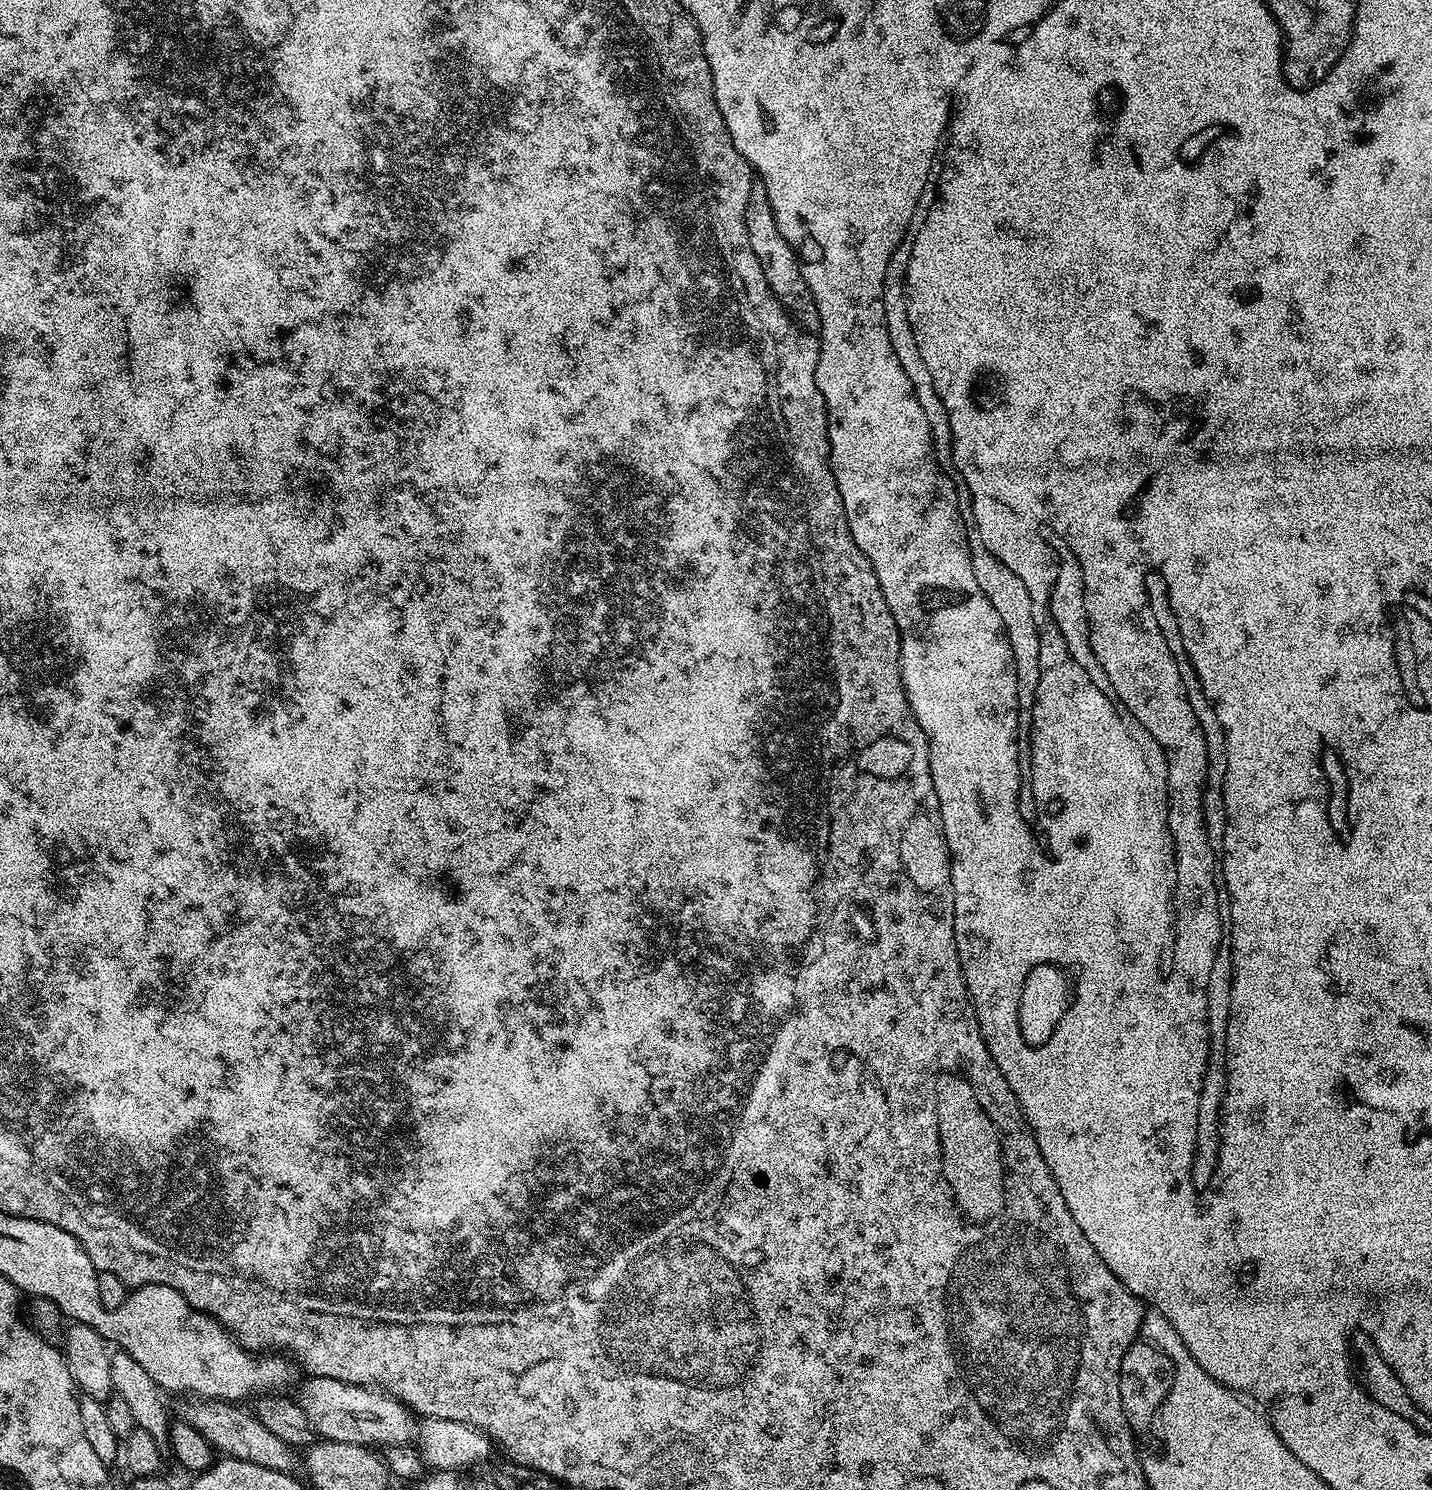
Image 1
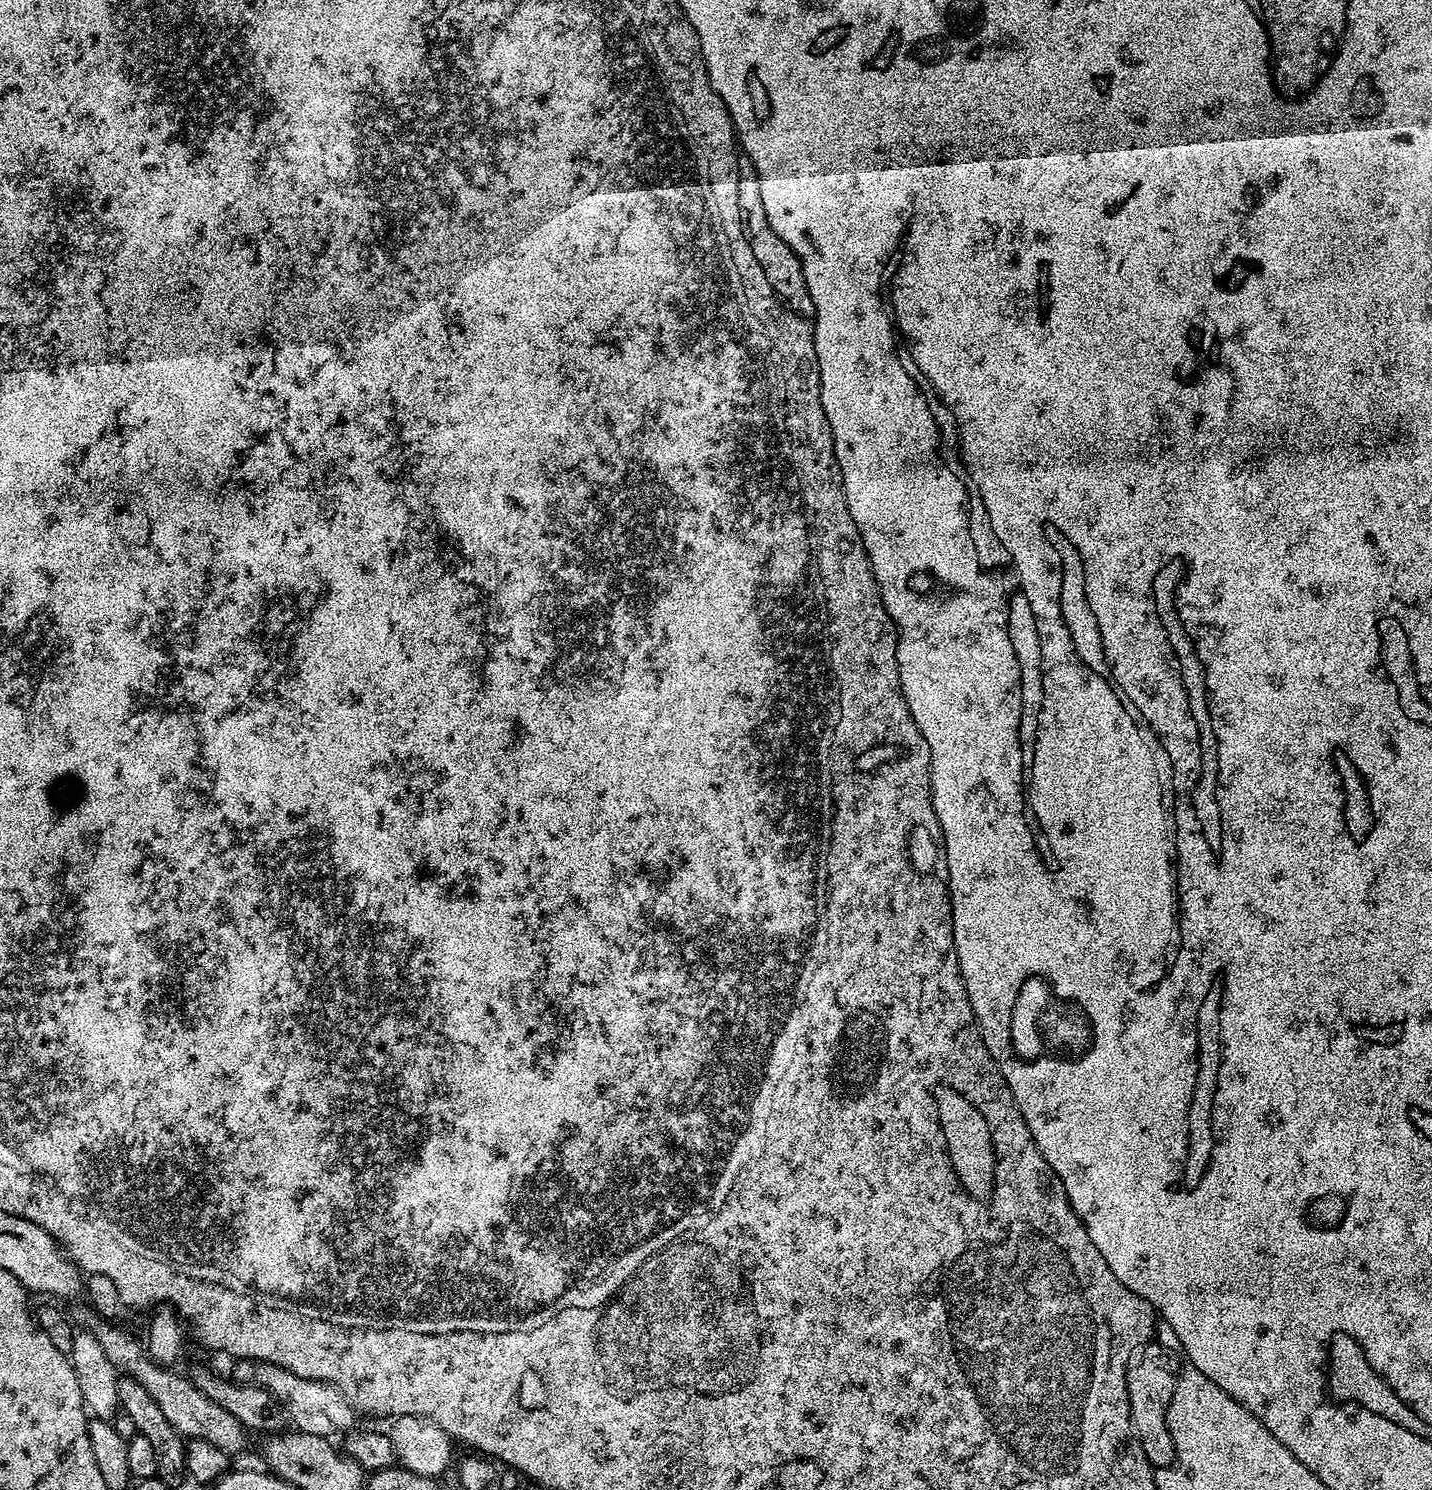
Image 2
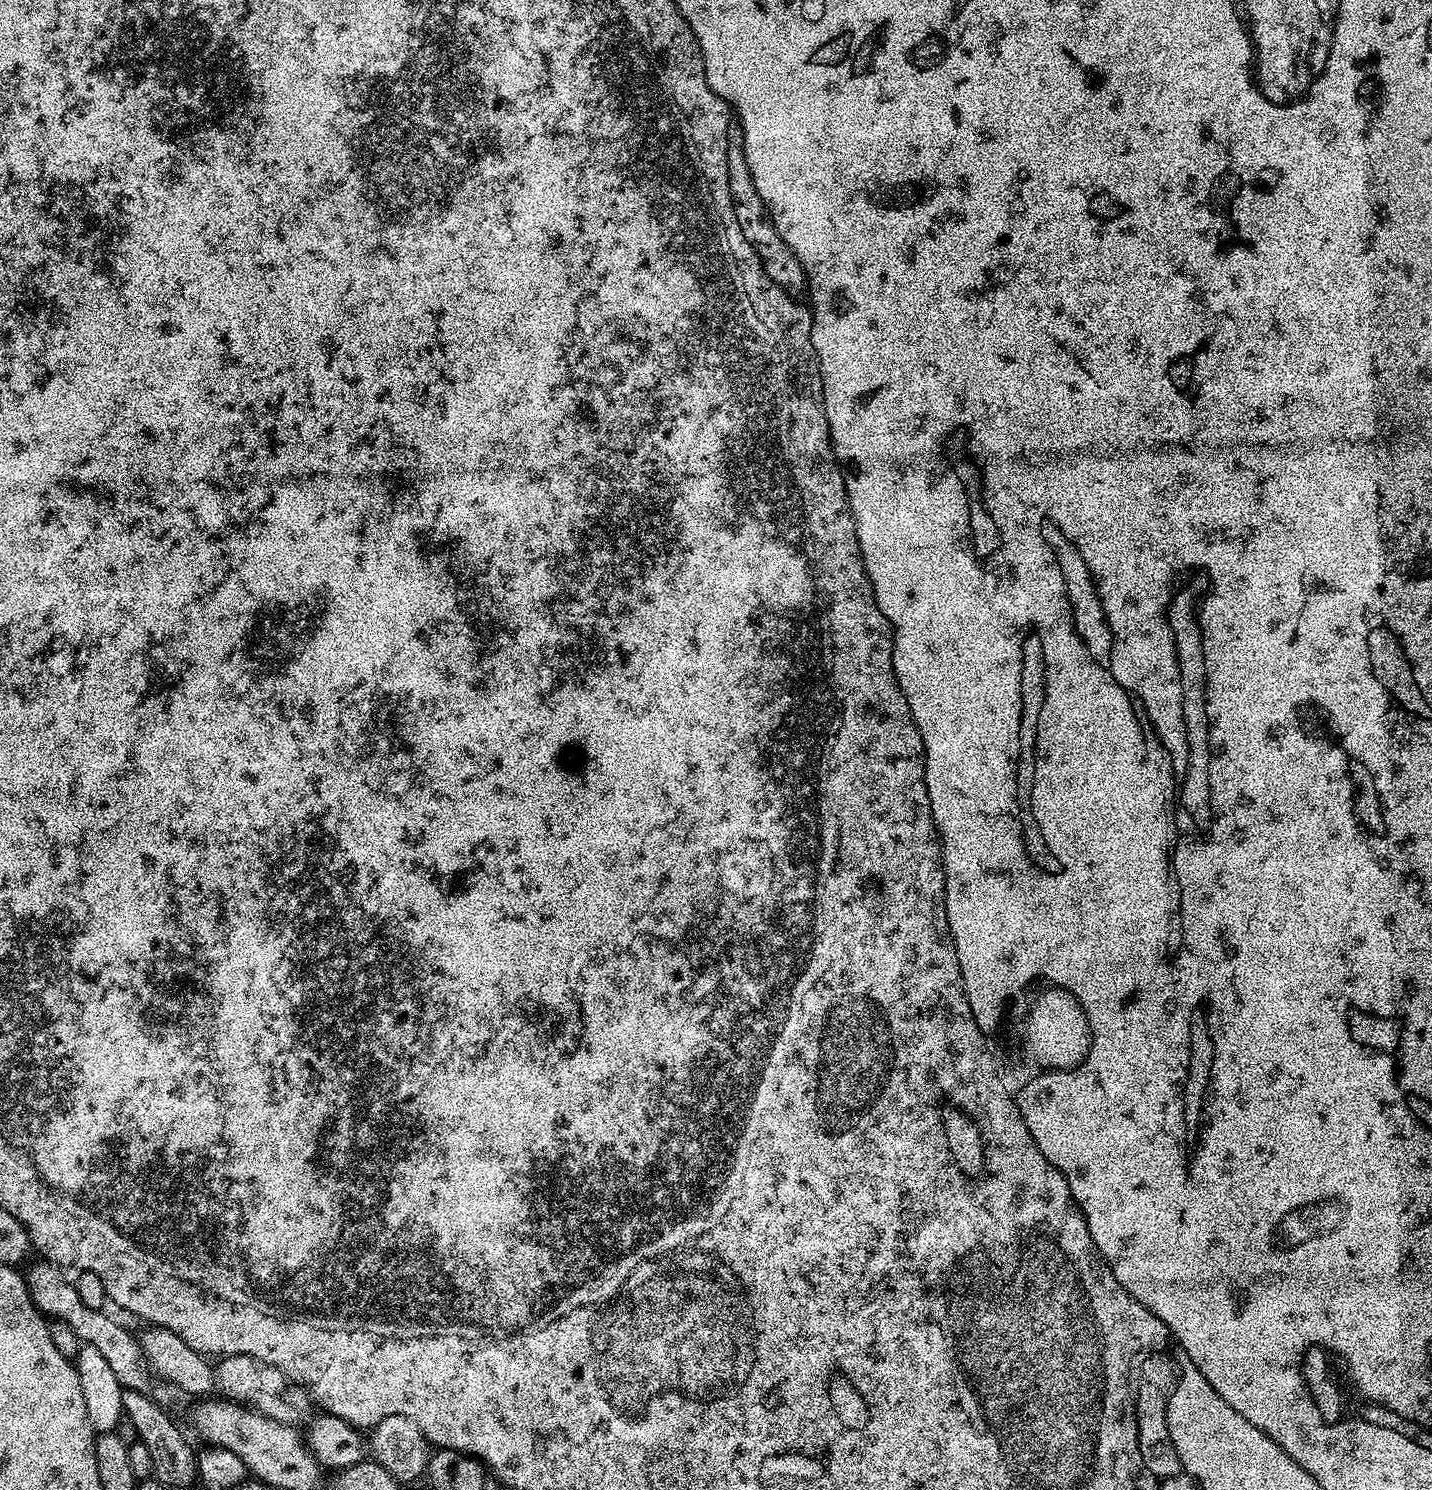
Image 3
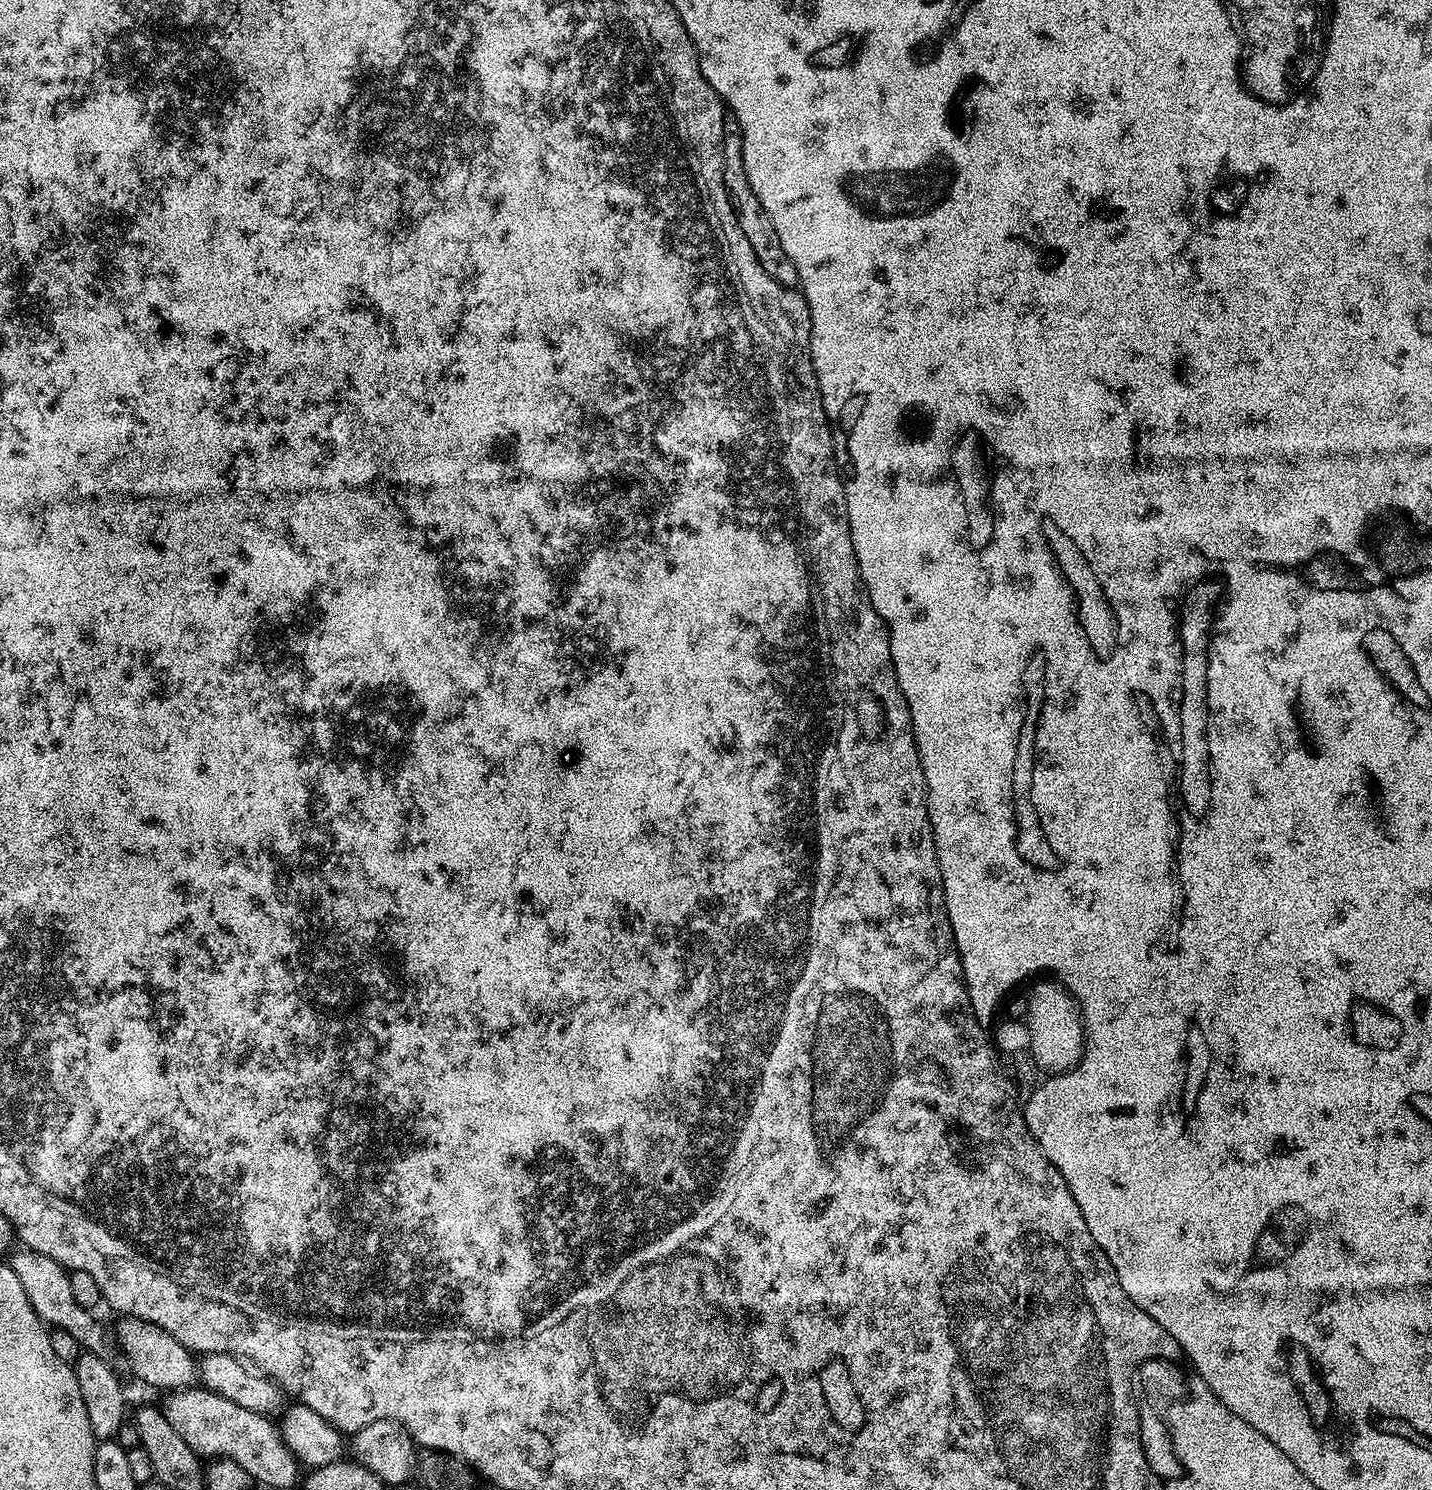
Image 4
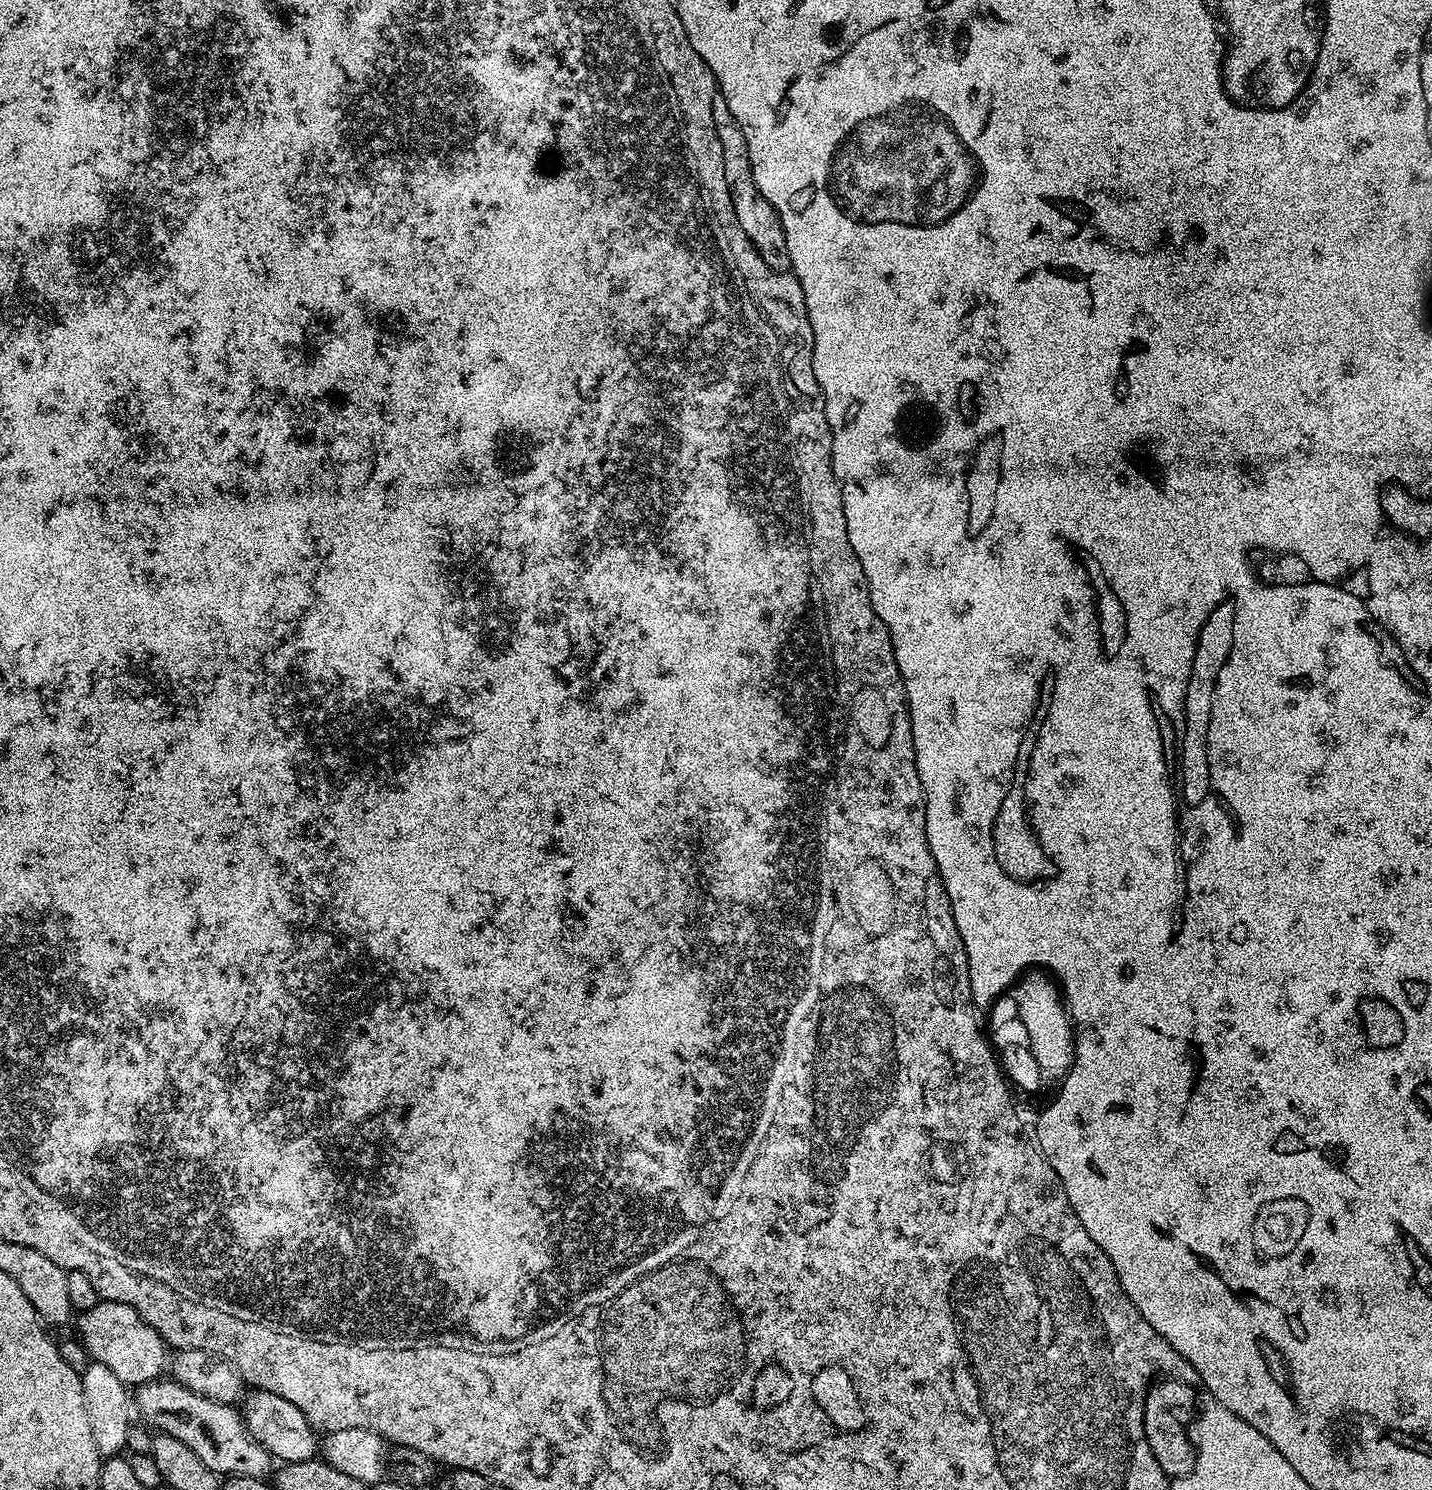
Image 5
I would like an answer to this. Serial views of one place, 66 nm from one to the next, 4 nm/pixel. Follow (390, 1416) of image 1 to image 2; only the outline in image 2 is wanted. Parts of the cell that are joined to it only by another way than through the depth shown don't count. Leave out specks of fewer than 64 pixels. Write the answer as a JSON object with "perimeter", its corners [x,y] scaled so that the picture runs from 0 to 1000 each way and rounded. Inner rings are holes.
{"perimeter":[[[165,913],[163,917],[165,919],[161,921],[161,926],[166,929],[176,929],[186,933],[198,946],[198,950],[206,960],[232,965],[234,964],[234,961],[240,962],[249,958],[249,946],[233,929],[226,929],[223,926],[216,925],[208,925],[208,922],[203,922],[203,919],[197,917],[182,913]]]}

